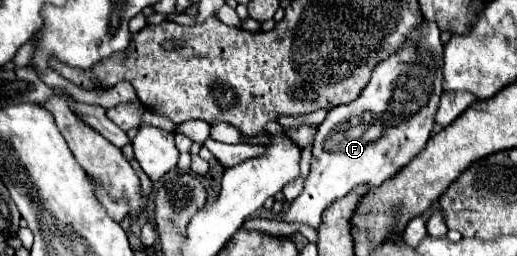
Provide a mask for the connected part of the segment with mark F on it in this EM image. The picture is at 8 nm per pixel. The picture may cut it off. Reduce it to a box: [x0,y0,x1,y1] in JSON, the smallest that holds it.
[284,22,442,228]

